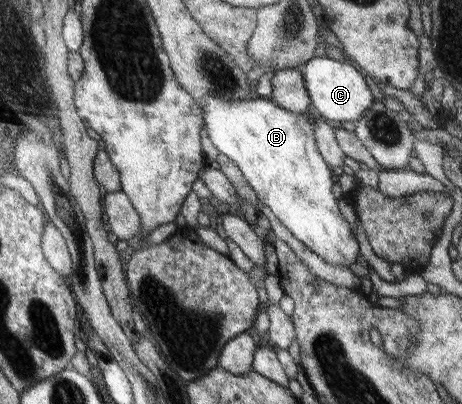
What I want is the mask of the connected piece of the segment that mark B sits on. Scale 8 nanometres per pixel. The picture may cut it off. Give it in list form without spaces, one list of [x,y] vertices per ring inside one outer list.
[[[208,94],[200,108],[212,145],[238,167],[257,199],[300,243],[336,267],[360,261],[356,238],[331,193],[332,172],[314,141],[316,119],[284,111],[270,99],[254,95],[248,100],[228,102]]]

